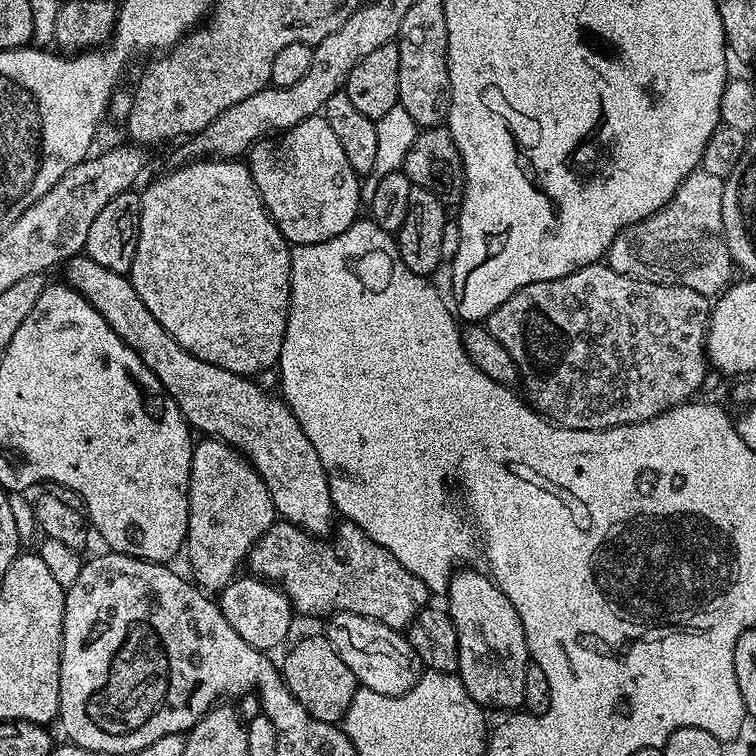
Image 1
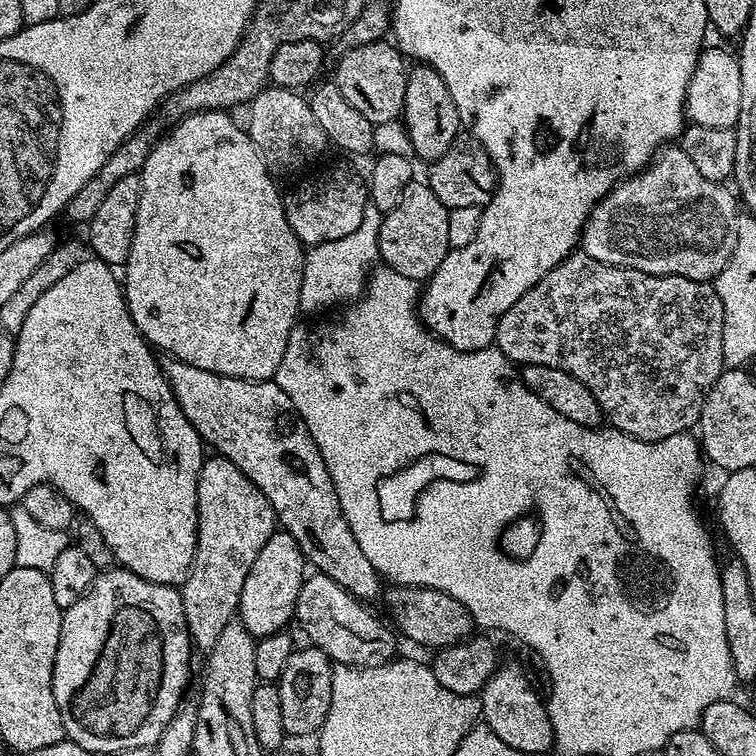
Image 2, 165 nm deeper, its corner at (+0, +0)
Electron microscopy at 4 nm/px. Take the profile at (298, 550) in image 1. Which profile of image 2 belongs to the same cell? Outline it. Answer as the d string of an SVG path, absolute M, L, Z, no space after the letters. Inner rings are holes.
M392 586L389 589L388 612L392 615L391 623L395 631L401 637L404 635L416 644L425 644L431 650L449 648L451 644L467 641L471 637L468 635L474 629L472 615L465 610L462 602L450 598L450 594L433 588L411 586Z

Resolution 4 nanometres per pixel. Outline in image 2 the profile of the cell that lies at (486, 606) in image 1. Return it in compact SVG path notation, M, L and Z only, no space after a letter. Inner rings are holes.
M497 667L489 680L484 684L478 693L480 701L480 715L483 723L488 725L489 733L498 738L502 738L502 742L506 742L506 746L510 746L514 750L518 750L521 754L528 752L544 752L547 748L553 747L552 724L548 721L545 701L542 696L532 689L532 684L519 672L521 669Z

